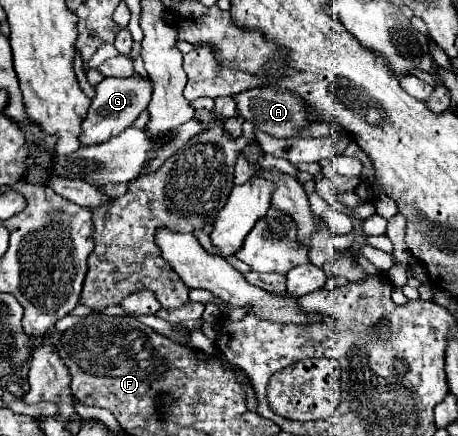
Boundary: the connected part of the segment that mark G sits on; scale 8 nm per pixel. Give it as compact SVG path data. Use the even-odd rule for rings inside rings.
M137 75L137 77L127 77L127 79L115 79L115 77L105 77L97 87L95 87L95 97L91 101L89 113L83 119L81 125L81 135L79 141L83 147L87 145L99 145L119 133L123 129L131 127L133 121L139 117L141 111L147 109L151 101L151 83L149 79Z

